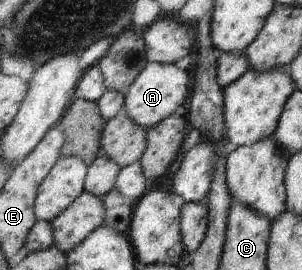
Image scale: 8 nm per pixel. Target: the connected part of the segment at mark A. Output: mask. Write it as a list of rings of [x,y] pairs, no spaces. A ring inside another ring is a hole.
[[[149,62],[137,80],[128,88],[124,108],[131,120],[148,129],[175,114],[181,106],[185,107],[185,102],[189,102],[187,96],[189,96],[189,74],[184,67]]]

